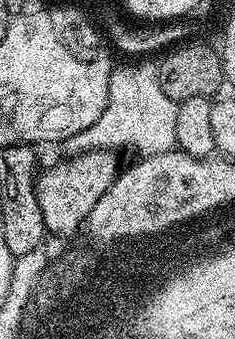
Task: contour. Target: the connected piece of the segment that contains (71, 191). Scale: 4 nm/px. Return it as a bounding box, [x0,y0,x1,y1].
[35,150,121,237]

